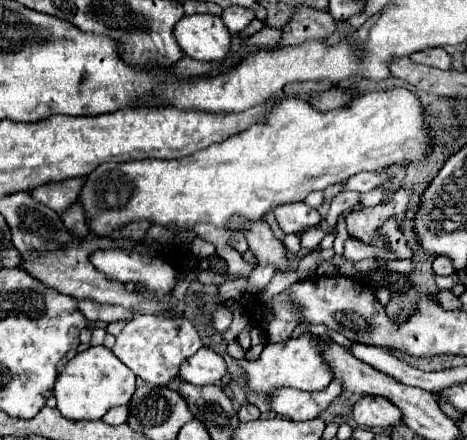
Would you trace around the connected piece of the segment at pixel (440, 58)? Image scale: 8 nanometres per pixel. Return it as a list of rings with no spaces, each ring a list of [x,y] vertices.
[[[441,47],[429,49],[429,51],[417,51],[417,55],[411,55],[411,59],[415,63],[431,65],[431,67],[437,67],[437,69],[449,69],[451,67],[451,55]]]

